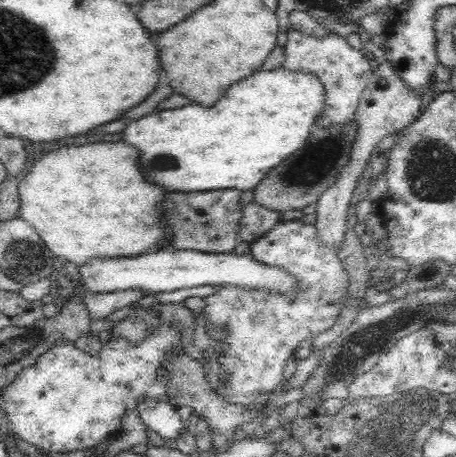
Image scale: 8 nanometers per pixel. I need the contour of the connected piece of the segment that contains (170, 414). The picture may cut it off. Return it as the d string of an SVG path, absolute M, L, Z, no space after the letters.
M153 398L138 402L136 410L142 422L148 429L166 440L174 440L186 427L178 415L178 406L172 403L158 402Z

